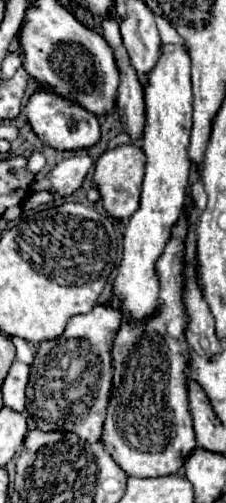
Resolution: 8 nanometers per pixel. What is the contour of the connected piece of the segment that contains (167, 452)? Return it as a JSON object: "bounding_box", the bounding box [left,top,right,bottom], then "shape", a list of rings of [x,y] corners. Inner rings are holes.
{"bounding_box":[101,217,197,479],"shape":[[[181,217],[173,227],[173,237],[165,247],[165,253],[157,261],[161,281],[157,313],[145,321],[123,323],[111,349],[115,375],[101,441],[113,461],[131,477],[147,479],[177,475],[197,447],[183,375],[189,351],[183,335],[187,317],[181,303],[185,235],[187,221]]]}

